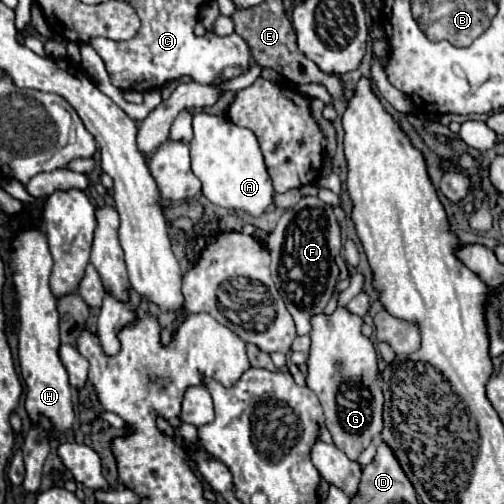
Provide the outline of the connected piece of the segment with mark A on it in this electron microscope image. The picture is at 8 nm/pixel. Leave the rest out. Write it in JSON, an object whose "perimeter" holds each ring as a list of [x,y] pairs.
{"perimeter":[[[194,113],[194,138],[190,142],[191,169],[202,181],[202,191],[218,207],[232,213],[248,213],[260,217],[274,201],[274,187],[264,165],[256,135],[250,129],[232,125],[226,117]]]}

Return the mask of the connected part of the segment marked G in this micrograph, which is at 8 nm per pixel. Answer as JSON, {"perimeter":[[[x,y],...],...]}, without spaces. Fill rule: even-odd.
{"perimeter":[[[338,307],[332,315],[312,317],[312,347],[308,357],[308,387],[318,395],[324,409],[324,425],[332,433],[334,445],[356,461],[382,429],[384,394],[378,385],[378,357],[368,337],[360,333],[362,319]],[[356,385],[356,387],[348,387]]]}

